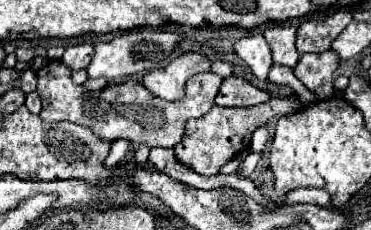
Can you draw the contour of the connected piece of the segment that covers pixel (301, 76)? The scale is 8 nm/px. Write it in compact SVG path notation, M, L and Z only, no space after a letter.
M328 50L322 54L304 54L296 64L294 74L312 94L318 96L318 100L324 100L328 96L334 96L332 74L336 68L338 58Z

